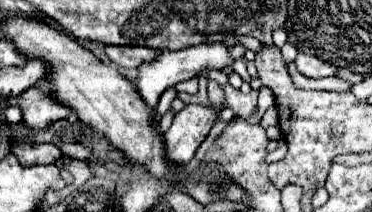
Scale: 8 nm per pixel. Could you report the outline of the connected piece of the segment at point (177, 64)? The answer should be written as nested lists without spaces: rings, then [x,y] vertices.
[[[198,44],[198,46],[176,50],[176,52],[164,50],[164,52],[160,52],[160,56],[154,62],[146,62],[140,66],[140,70],[138,70],[138,88],[140,90],[138,92],[142,94],[142,100],[154,110],[160,94],[166,88],[172,88],[178,82],[196,78],[206,70],[224,70],[224,68],[232,66],[232,62],[234,62],[234,58],[230,56],[228,46],[224,46],[224,44]]]

